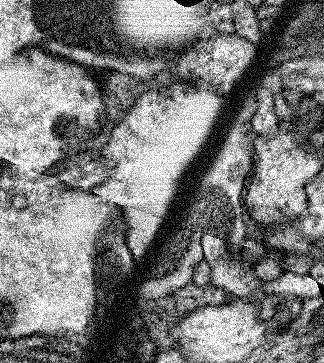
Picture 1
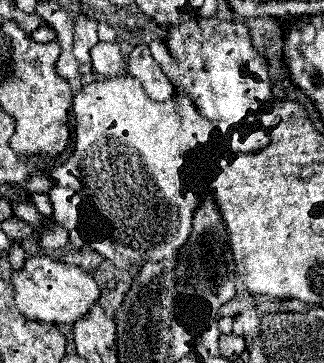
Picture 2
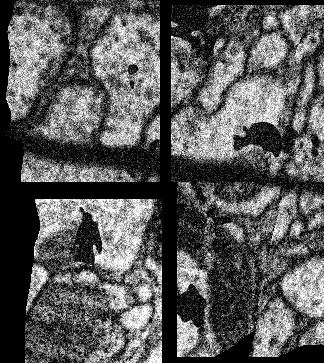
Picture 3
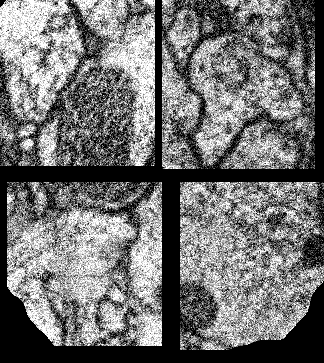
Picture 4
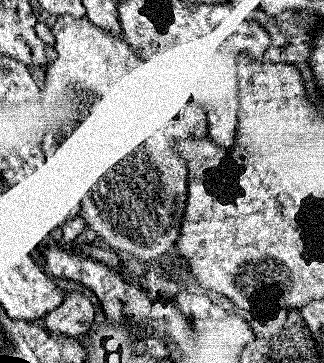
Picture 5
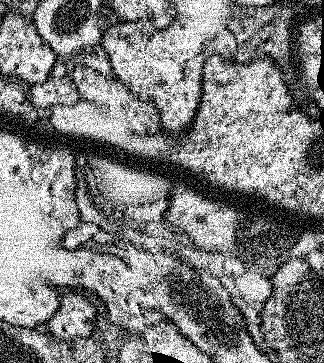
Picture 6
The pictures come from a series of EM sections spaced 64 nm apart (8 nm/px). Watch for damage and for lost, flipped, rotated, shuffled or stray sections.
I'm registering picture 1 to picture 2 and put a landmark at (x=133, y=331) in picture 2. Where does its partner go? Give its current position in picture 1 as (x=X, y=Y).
(x=132, y=358)

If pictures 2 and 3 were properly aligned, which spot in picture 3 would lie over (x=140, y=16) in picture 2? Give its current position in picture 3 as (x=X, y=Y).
(x=237, y=13)

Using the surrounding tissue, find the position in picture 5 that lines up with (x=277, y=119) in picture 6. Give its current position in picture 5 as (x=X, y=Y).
(x=303, y=115)

